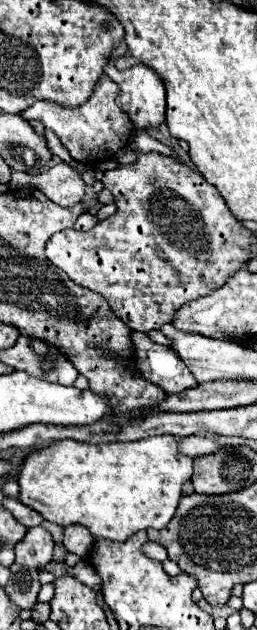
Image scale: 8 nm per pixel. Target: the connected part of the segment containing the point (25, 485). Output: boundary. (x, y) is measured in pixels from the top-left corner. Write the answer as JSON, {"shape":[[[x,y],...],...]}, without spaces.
{"shape":[[[174,435],[146,437],[132,443],[104,443],[104,445],[78,443],[68,439],[56,441],[24,457],[24,463],[18,473],[20,485],[18,499],[26,507],[38,511],[46,521],[52,521],[60,527],[80,523],[88,527],[92,537],[124,541],[142,529],[150,527],[164,529],[178,507],[184,481],[192,479],[192,475],[194,475],[194,459],[178,451],[178,437]]]}

